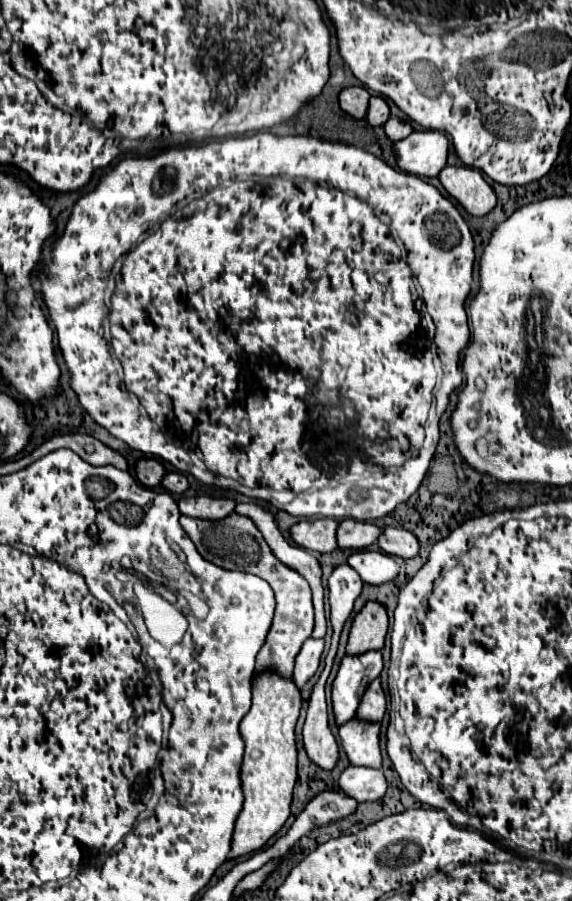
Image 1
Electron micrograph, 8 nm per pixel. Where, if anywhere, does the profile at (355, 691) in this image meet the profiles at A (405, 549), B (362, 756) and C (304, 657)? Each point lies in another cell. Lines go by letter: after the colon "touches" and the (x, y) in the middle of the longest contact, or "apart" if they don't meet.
A: apart
B: touches (347, 721)
C: apart

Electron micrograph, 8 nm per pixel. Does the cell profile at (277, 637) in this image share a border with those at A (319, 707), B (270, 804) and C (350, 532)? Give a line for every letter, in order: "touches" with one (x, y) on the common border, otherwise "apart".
A: apart
B: touches (274, 671)
C: apart

